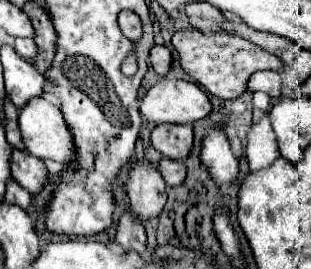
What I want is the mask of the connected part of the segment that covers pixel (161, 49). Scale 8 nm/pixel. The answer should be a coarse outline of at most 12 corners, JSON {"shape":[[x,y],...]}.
{"shape":[[154,46],[150,62],[160,76],[172,68],[172,52]]}

